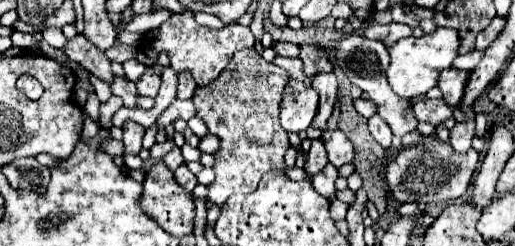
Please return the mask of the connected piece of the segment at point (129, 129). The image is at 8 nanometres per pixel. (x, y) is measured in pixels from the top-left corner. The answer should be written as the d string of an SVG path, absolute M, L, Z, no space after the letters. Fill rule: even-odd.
M125 121L123 123L123 143L125 143L125 153L139 153L141 151L141 141L143 141L145 127L135 123L135 121Z

